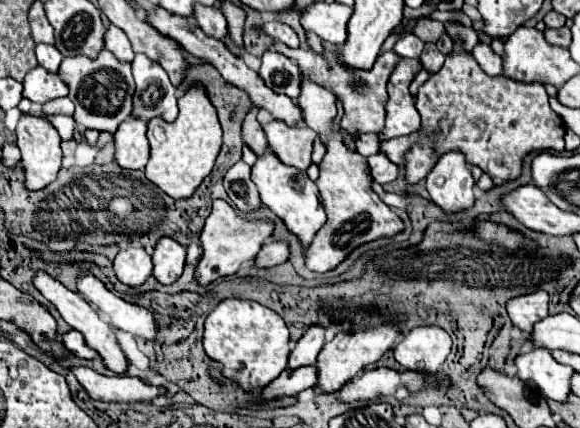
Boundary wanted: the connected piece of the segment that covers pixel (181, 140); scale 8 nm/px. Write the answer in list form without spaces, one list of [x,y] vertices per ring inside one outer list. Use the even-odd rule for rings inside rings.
[[[191,84],[179,98],[179,116],[171,124],[159,116],[151,118],[147,138],[151,146],[151,158],[145,168],[147,178],[171,198],[191,196],[203,178],[213,170],[223,144],[223,130],[207,88],[203,84]]]

